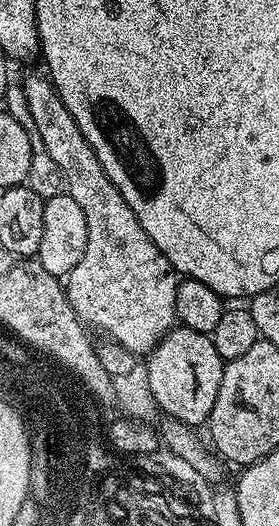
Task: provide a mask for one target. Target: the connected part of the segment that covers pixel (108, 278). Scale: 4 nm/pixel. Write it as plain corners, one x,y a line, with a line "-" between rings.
42,70
39,71
31,71
23,80
21,80
21,86
25,93
25,101
29,101
29,113
33,116
35,124
37,124
41,141
45,141
45,150
48,151
49,157
53,157
53,162
60,167
61,173
65,173
67,194
71,195
73,201
77,201
78,207
85,212
85,225
89,229
89,241
85,241
85,257
81,257
81,261
77,261
75,268
65,276
67,300
69,301
71,308
77,313
77,317
80,321
90,328
92,332
107,331
106,338
110,340
110,342
120,343
122,347
132,351
136,357
146,356
164,339
164,337
166,337
167,332
170,331
172,327
176,326
175,302
177,301
177,289
181,282
180,276
177,274
175,268
172,267
171,262
165,257
165,253
161,253
161,249
157,249
157,245
153,245
149,233
145,233
145,229
141,229
141,225
137,221
133,209
129,209
129,205
125,201
125,197
121,197
117,185
113,185
113,181
109,181
109,177
105,173
101,161
97,161
97,153
93,153
89,141
85,141
85,133
81,133
77,121
73,121
73,113
69,113
69,109
65,109
65,101
61,101
61,97
57,93
57,89
51,83
50,78
48,78

